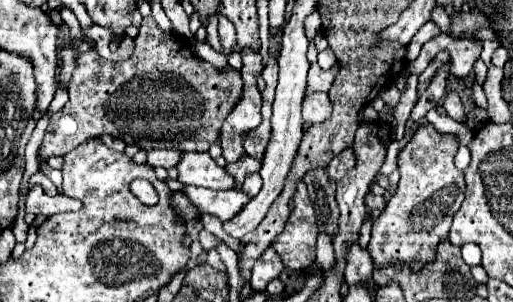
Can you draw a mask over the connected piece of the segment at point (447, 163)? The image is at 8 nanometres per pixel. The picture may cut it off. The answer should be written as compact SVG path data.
M432 124L418 126L410 142L400 150L398 154L398 170L400 170L400 182L398 190L392 196L392 200L386 204L382 214L374 220L372 226L372 238L368 244L368 254L374 262L374 266L410 266L412 270L420 270L420 266L426 266L426 262L434 262L434 254L438 248L438 242L444 242L450 232L450 224L454 214L460 210L464 202L464 174L454 166L454 156L458 150L458 142L450 134L440 134L432 128Z

